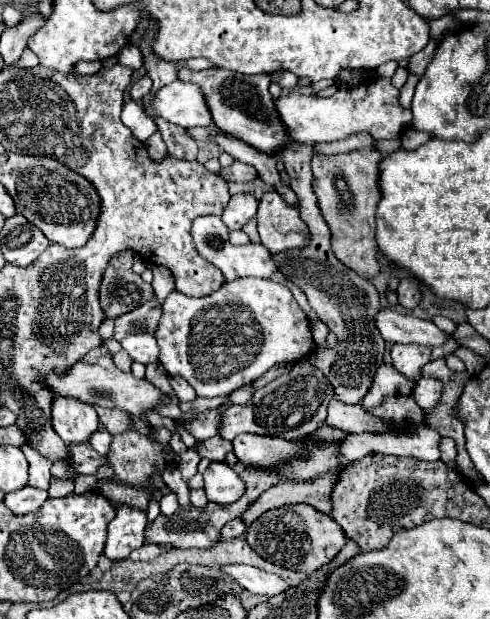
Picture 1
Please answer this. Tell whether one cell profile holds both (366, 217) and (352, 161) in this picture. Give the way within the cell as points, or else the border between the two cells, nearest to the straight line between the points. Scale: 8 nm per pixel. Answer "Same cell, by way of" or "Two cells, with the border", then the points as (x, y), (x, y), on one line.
Same cell, by way of (361, 189)

